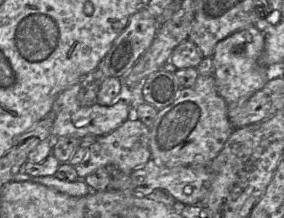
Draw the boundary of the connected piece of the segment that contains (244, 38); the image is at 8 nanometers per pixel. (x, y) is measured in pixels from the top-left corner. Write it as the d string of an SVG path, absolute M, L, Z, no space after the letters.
M253 26L237 31L215 45L211 57L214 65L213 77L216 90L228 108L262 90L268 82L267 69L261 63L264 43L265 34Z

